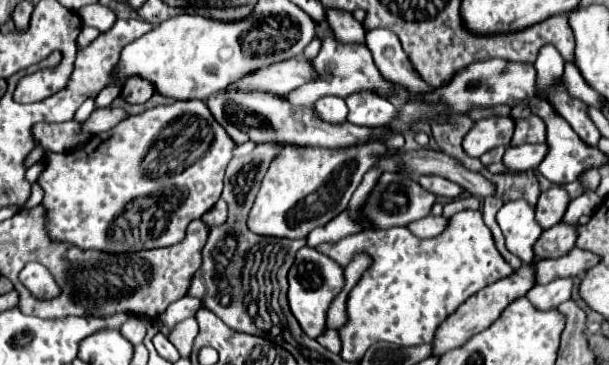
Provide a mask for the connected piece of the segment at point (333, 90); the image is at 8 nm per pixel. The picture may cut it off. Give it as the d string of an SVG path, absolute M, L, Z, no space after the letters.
M317 29L317 39L321 41L321 51L311 63L317 69L319 79L315 79L311 83L291 91L289 95L285 95L289 99L289 103L311 107L323 95L347 97L347 95L359 93L359 91L377 91L379 95L387 95L393 89L393 85L385 77L381 77L381 73L377 71L373 57L365 45L337 43L337 39L333 39L333 31L329 31L329 29Z

